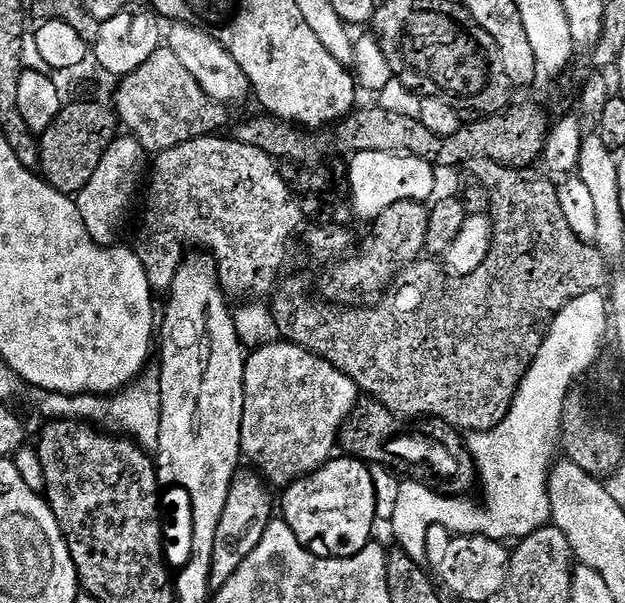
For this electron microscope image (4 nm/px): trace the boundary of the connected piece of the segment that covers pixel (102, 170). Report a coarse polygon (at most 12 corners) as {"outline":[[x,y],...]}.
{"outline":[[131,135],[110,143],[90,183],[75,194],[82,223],[117,244],[146,177]]}

